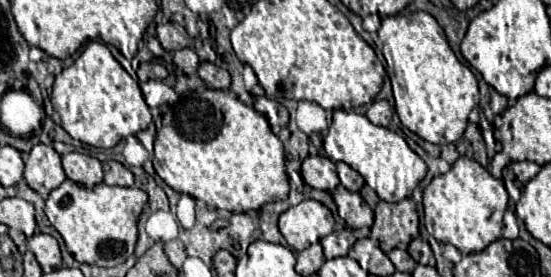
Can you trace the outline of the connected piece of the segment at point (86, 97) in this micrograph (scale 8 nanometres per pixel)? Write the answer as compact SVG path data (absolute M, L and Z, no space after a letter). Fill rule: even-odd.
M102 42L86 44L78 60L56 76L50 98L60 116L60 126L74 140L98 148L112 148L122 138L146 130L152 122L150 108L144 102L138 81L132 80Z

